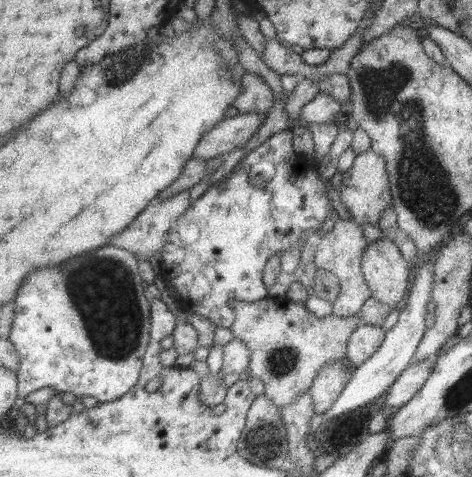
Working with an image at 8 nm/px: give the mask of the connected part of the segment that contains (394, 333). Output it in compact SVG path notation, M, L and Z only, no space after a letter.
M425 261L419 263L417 267L413 266L410 270L413 271L412 284L404 308L400 310L397 323L383 334L379 347L363 363L352 368L353 372L343 391L339 397L334 399L333 405L322 413L323 421L351 412L379 397L381 393L389 389L395 378L413 361L418 345L421 344L421 339L426 331L425 316L428 312L425 307L427 307L427 301L432 292L432 270Z

